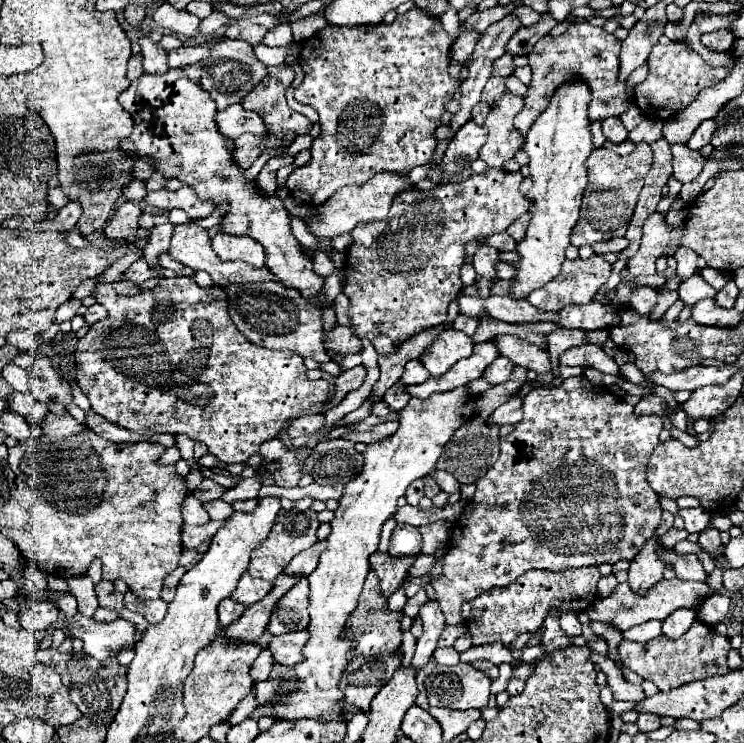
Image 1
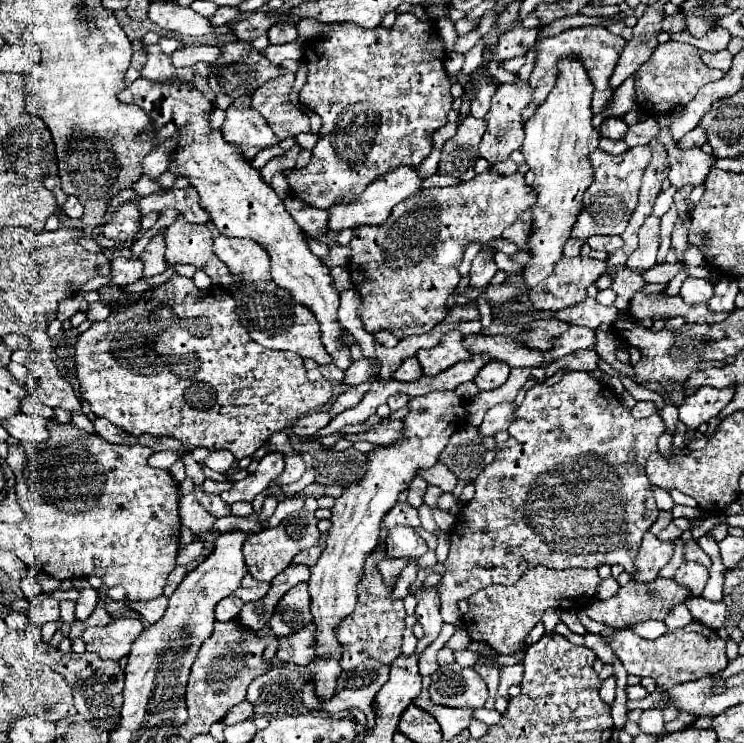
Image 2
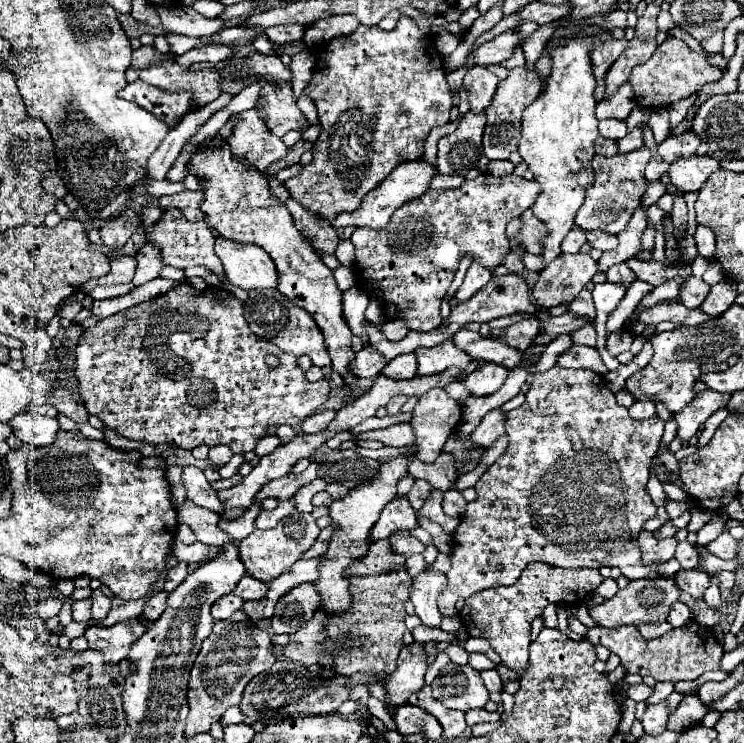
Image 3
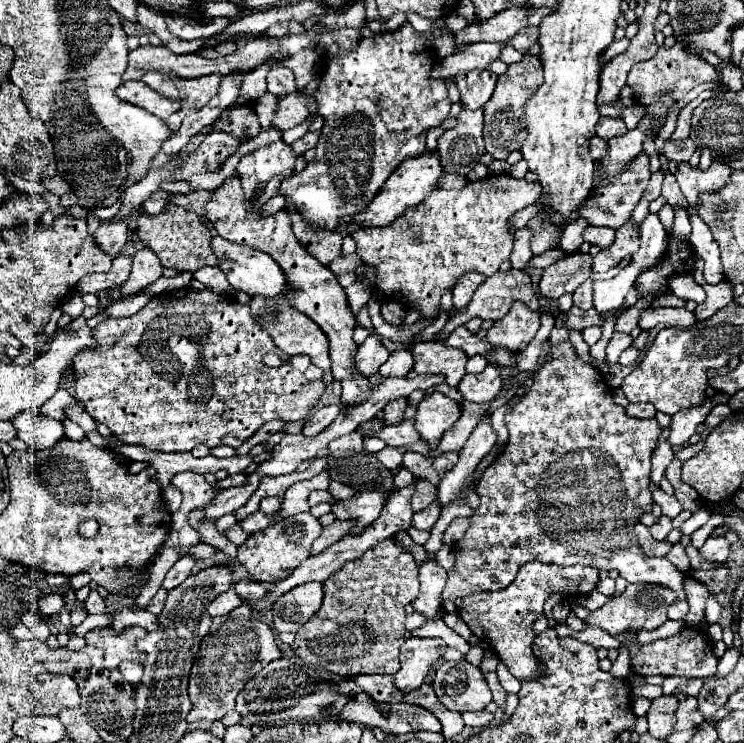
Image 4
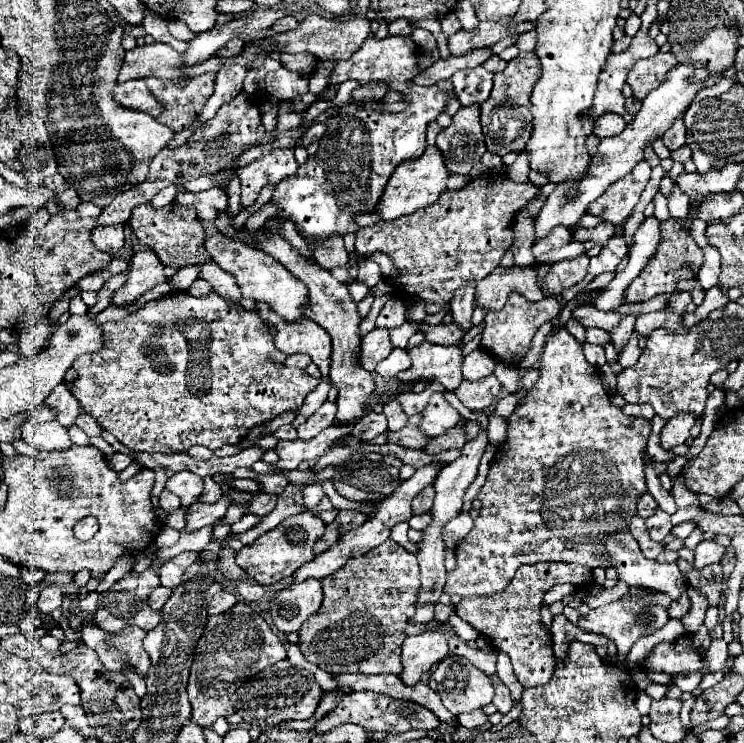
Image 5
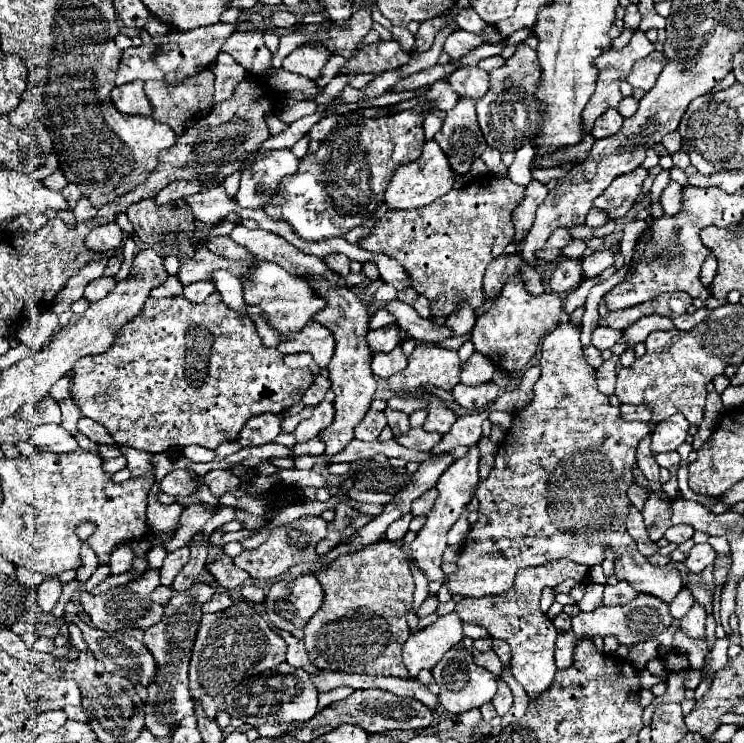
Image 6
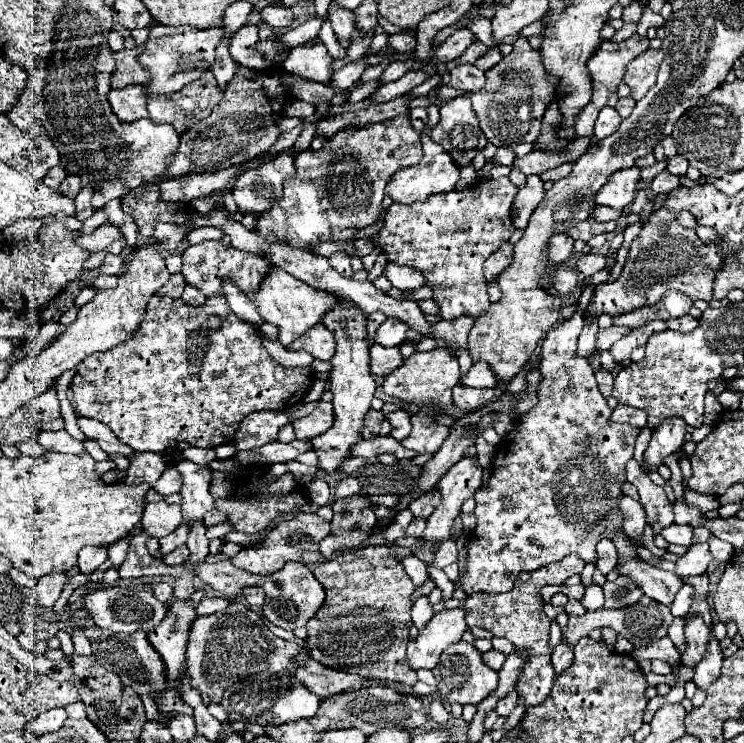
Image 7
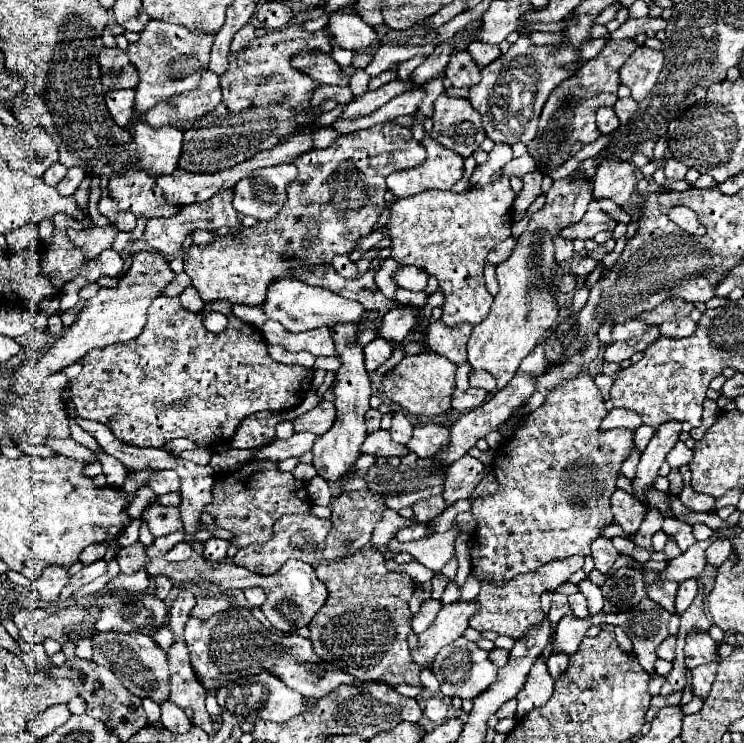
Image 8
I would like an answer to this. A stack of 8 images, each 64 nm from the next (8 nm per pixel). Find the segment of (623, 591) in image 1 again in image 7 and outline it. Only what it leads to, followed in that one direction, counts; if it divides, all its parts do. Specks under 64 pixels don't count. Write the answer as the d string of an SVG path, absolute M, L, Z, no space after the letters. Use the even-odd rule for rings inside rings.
M642 596L636 604L628 606L628 608L620 608L620 610L608 610L608 608L600 608L600 610L594 610L594 612L586 612L582 616L570 616L568 618L570 624L568 628L562 632L564 638L574 646L580 638L588 636L590 630L594 628L612 628L616 630L616 634L624 636L626 640L630 640L634 646L638 644L648 644L648 642L654 642L654 640L660 640L662 636L666 636L666 630L668 626L672 624L672 616L670 616L670 608L648 598L648 596Z

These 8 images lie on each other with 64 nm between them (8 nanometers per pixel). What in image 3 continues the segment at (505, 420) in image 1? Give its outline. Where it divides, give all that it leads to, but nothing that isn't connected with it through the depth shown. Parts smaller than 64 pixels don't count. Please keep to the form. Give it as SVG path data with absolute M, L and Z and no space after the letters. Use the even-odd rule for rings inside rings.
M500 408L490 410L490 412L482 418L480 426L472 432L472 442L478 444L478 446L482 446L482 448L490 448L490 446L494 444L494 440L496 440L500 434L506 432L506 430L504 430L504 416L506 416L506 414L504 414Z

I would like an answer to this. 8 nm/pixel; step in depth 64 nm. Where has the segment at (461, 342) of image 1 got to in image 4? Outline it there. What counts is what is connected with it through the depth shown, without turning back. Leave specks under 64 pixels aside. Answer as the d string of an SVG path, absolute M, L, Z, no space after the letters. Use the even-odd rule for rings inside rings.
M418 342L412 348L414 368L408 378L418 374L444 374L450 386L458 386L462 376L466 374L466 352L440 344L440 342Z

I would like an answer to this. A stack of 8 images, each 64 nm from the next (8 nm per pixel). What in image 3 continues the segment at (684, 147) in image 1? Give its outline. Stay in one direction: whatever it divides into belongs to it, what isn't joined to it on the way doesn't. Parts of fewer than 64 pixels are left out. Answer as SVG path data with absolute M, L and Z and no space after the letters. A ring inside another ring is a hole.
M664 108L652 110L647 124L651 128L657 144L661 144L669 137L669 114ZM692 154L690 158L678 158L670 164L668 176L670 182L684 192L696 192L700 190L708 176L718 170L718 162L710 156L696 156Z

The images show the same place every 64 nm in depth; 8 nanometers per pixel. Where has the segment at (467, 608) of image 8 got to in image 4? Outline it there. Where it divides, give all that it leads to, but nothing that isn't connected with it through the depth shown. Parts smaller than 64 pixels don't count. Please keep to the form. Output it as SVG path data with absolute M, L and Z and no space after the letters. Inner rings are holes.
M408 638L400 648L402 668L394 674L394 686L400 692L412 692L422 686L430 666L446 652L444 640L438 638Z

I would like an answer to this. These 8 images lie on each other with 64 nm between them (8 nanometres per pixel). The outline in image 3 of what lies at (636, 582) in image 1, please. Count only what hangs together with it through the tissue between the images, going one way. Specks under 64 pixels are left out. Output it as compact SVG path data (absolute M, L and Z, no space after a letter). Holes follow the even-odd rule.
M646 530L640 532L638 542L640 542L644 564L662 564L662 562L668 562L674 556L674 550L676 550L676 544L678 544L676 538L670 538L670 542L660 542L658 538L654 538Z

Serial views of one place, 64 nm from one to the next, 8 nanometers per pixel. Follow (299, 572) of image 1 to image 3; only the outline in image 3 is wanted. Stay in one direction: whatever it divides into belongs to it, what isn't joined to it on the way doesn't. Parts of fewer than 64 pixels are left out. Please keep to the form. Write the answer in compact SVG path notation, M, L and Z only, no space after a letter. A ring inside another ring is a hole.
M328 526L328 528L324 528L324 530L320 532L318 540L314 542L314 546L312 546L302 558L306 558L306 560L310 560L310 558L320 558L320 556L328 550L328 540L330 540L330 536L332 536L332 526Z

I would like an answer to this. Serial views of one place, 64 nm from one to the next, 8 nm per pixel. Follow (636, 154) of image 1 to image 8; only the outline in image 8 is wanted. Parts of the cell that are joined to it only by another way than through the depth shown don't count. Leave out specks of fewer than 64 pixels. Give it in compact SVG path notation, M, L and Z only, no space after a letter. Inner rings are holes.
M604 160L594 176L594 198L608 198L616 206L626 206L636 188L636 166L632 162Z

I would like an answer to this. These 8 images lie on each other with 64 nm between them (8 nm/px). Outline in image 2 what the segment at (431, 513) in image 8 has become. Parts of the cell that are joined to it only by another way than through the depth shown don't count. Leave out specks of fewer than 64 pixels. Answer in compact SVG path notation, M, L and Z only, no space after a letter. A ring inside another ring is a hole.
M416 476L412 482L410 482L410 488L408 488L408 504L418 508L424 500L424 494L426 494L426 480L422 480L420 476Z

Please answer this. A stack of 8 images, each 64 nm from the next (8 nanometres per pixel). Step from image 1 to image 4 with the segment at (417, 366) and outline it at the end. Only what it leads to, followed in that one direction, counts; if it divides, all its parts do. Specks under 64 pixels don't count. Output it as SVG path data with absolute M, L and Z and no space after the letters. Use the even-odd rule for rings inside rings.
M400 350L390 354L388 362L380 366L380 374L386 378L394 378L394 376L406 376L412 370L412 352L410 350Z

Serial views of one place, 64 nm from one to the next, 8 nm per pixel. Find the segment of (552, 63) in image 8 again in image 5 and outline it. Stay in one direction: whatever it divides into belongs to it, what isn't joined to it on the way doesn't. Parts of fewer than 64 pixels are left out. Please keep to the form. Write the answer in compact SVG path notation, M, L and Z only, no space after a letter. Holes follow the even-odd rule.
M520 52L518 58L508 62L504 72L494 74L494 88L490 98L480 106L482 110L482 132L486 140L486 148L492 154L506 156L508 152L524 150L530 132L532 132L532 114L530 114L530 94L540 78L540 60L534 52Z

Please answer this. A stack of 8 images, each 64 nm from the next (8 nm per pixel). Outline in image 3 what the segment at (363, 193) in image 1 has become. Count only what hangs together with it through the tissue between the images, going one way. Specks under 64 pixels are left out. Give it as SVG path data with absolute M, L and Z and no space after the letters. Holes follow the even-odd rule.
M424 160L400 164L398 168L392 170L392 176L388 176L388 180L384 180L384 184L378 184L378 188L374 188L368 194L368 198L364 198L360 202L360 208L356 208L354 212L344 212L344 214L336 216L336 220L332 220L332 226L334 228L344 228L344 226L384 228L396 208L400 208L408 200L414 200L414 198L422 196L428 190L428 184L430 184L430 180L432 180L434 174L436 174L436 168L430 166L430 164L426 164Z

